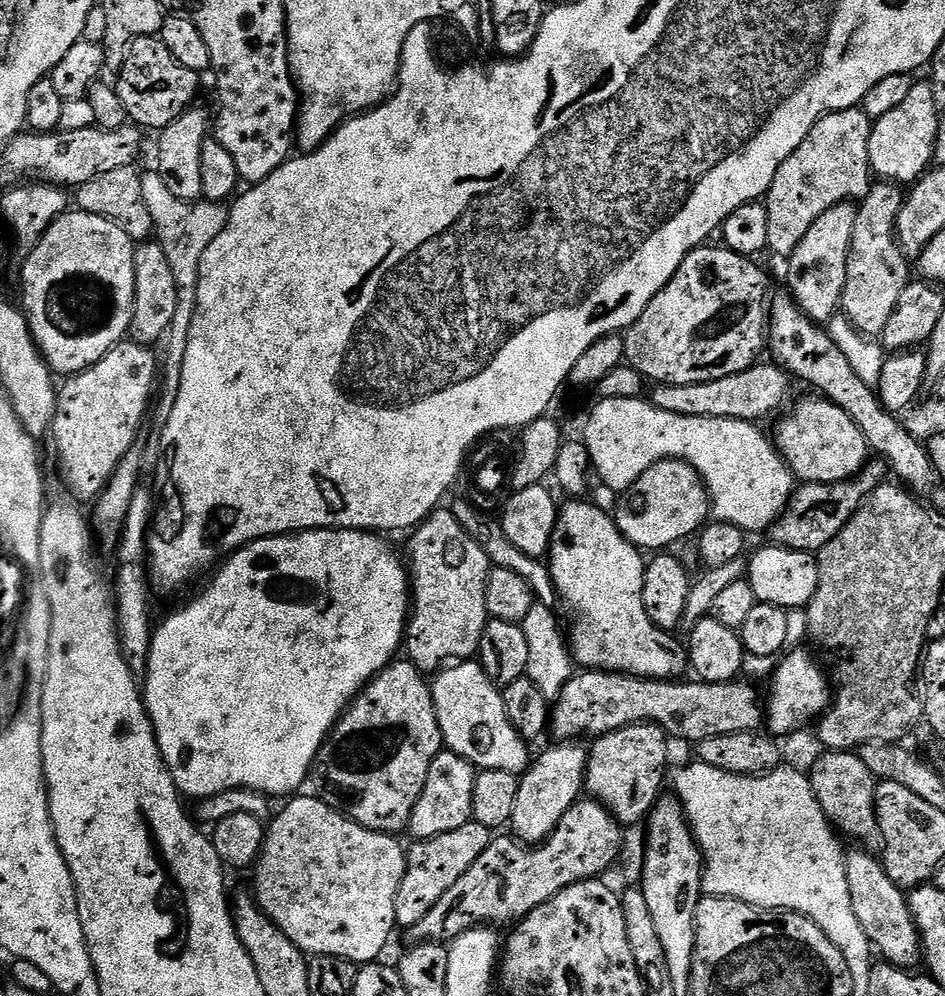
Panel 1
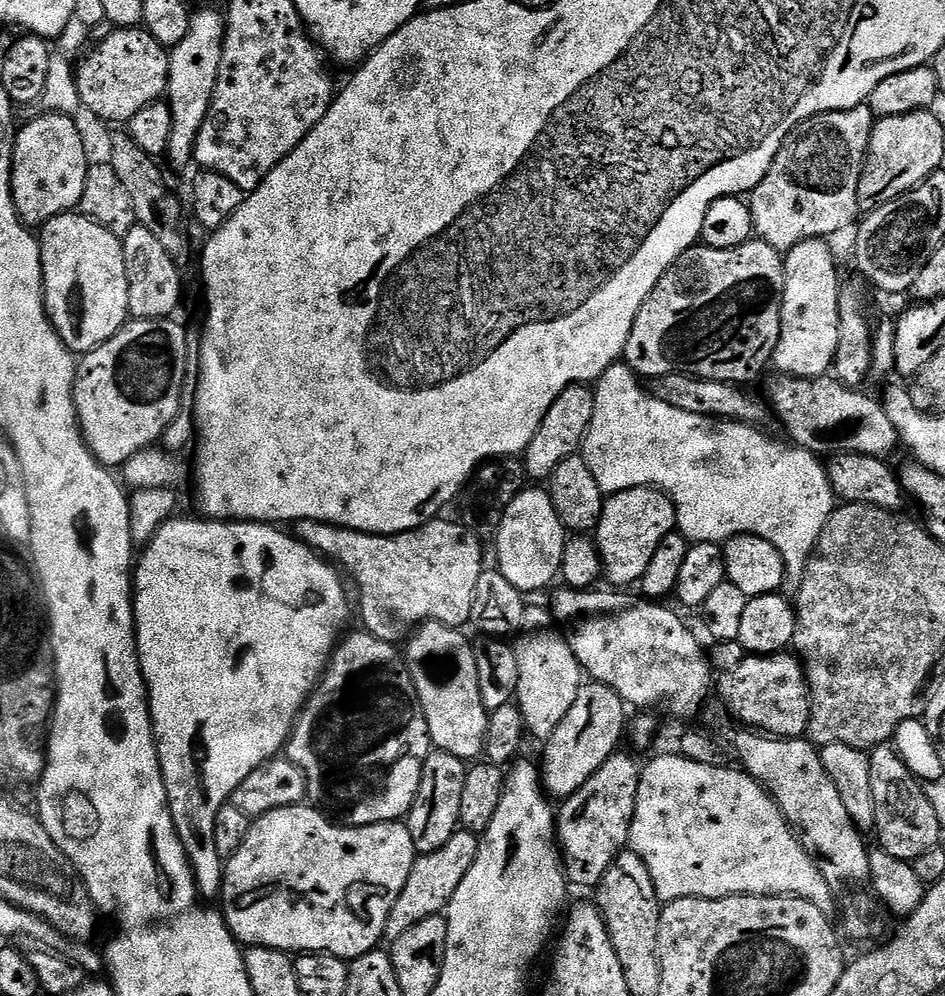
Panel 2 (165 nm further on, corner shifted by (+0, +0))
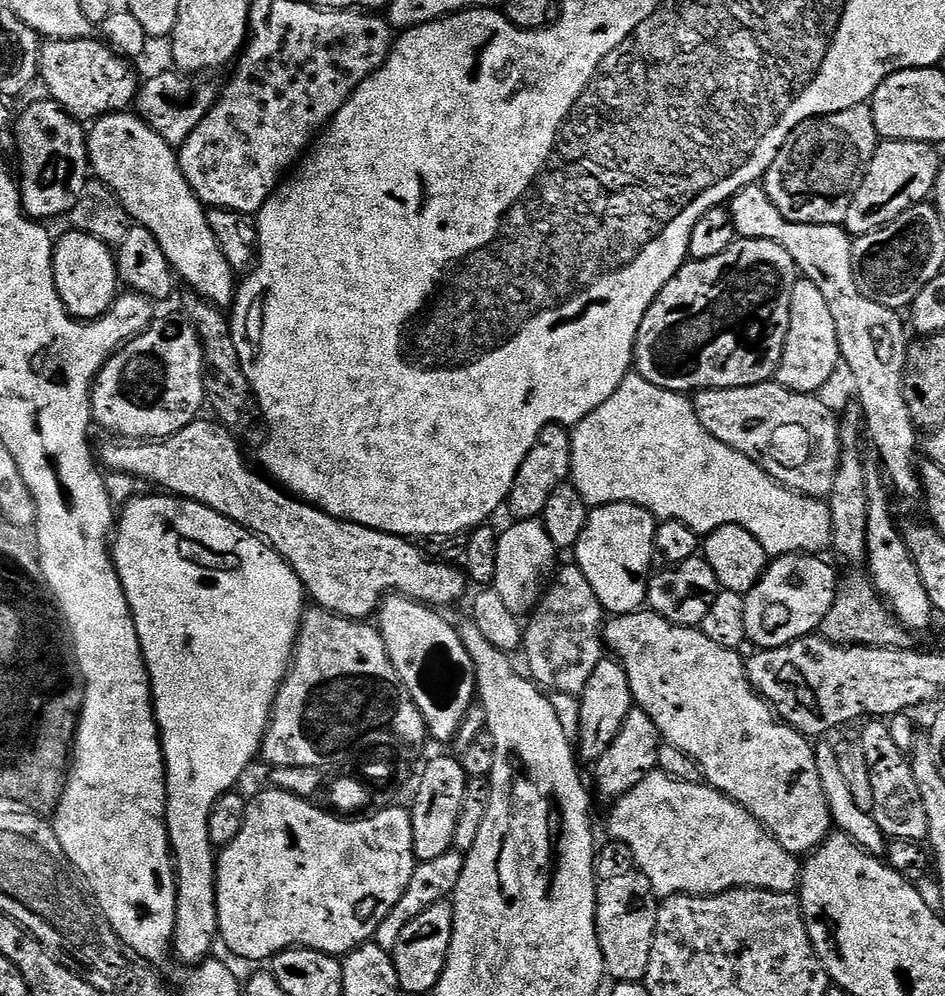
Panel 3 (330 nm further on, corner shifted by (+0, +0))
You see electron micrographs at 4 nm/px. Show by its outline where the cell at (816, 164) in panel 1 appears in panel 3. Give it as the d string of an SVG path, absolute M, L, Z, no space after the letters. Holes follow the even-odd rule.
M867 103L804 120L784 139L778 158L762 177L766 194L787 220L799 224L843 225L852 195L876 153L878 137Z

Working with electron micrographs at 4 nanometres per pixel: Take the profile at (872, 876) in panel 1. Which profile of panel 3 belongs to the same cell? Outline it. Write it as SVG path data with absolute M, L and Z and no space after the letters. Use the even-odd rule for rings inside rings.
M651 610L613 615L602 629L602 640L607 647L608 644L612 647L613 652L611 653L626 670L635 707L640 708L646 714L650 714L654 726L660 731L661 737L667 743L678 746L678 750L686 750L686 754L690 754L690 758L694 758L698 762L700 775L711 788L716 788L722 794L730 797L731 800L741 804L755 820L759 820L767 828L768 832L787 852L808 854L828 839L830 829L833 827L832 815L828 809L826 794L822 794L822 778L818 778L818 766L816 765L816 753L813 745L810 743L809 737L805 736L803 732L793 728L790 724L785 724L773 712L771 704L752 689L752 683L748 681L745 657L743 655L740 657L739 651L726 646L718 646L718 642L710 642L710 638L706 638L706 634L699 627L672 624L666 618L662 618Z

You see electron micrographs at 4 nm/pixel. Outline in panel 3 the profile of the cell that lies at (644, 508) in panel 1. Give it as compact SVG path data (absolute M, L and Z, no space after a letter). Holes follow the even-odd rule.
M630 502L602 504L589 511L588 521L574 547L574 562L586 574L586 582L594 586L594 594L598 594L605 613L624 615L645 607L649 573L653 571L652 556L657 555L657 523L651 512Z

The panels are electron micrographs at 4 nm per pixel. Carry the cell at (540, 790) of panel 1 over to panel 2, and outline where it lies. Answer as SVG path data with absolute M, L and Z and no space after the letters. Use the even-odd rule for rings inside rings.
M588 682L580 689L577 701L570 712L562 718L549 737L544 748L542 763L542 787L549 797L567 798L573 796L592 775L606 763L611 756L617 755L620 739L626 736L626 705L623 698L610 686Z

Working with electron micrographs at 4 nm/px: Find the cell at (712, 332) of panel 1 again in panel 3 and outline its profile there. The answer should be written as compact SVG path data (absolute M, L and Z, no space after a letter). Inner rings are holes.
M737 238L714 258L689 259L659 292L650 310L646 310L642 326L638 326L632 351L635 371L646 382L681 394L692 394L702 388L737 388L771 381L786 346L790 302L797 279L794 258L773 240Z

